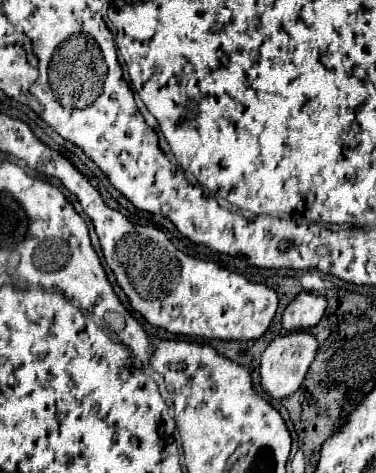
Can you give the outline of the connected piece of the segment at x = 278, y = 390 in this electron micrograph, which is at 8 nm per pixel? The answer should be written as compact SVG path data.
M291 332L285 336L277 336L261 354L259 372L261 372L263 390L275 400L283 400L285 396L291 396L301 386L301 382L316 356L317 348L317 340L309 332Z

